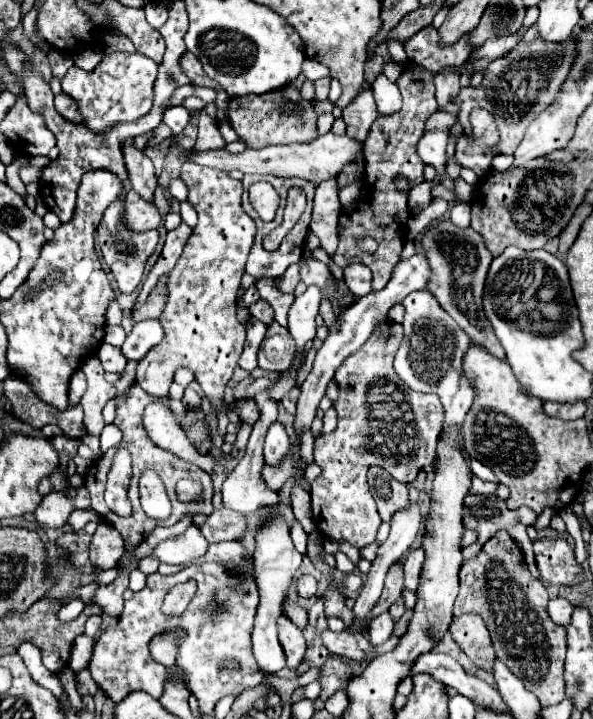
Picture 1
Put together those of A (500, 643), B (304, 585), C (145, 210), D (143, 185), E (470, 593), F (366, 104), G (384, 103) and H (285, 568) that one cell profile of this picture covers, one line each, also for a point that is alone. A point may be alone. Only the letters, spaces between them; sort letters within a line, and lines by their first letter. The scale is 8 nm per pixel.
A E
B
C
D
F
G
H

